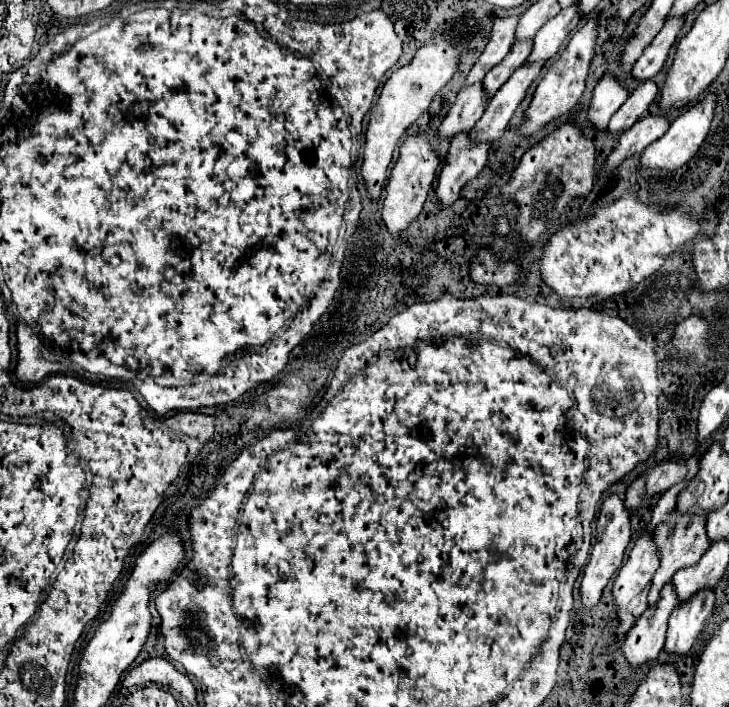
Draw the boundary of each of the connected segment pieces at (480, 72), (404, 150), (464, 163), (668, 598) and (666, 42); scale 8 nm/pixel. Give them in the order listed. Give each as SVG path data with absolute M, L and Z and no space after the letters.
M508 16L508 18L496 18L494 26L492 26L492 36L482 52L482 56L476 60L476 64L472 66L468 78L466 78L466 86L480 82L486 72L490 68L494 68L504 56L506 52L512 48L514 40L516 40L516 24L518 24L520 16Z
M410 134L404 138L400 146L400 158L392 168L390 180L386 184L386 200L382 210L382 218L392 232L402 232L410 224L410 220L414 220L422 212L422 204L436 178L438 164L440 164L440 158L434 152L426 134Z
M460 132L460 136L456 134L452 138L436 190L442 206L450 206L458 198L460 188L468 180L478 176L478 172L486 164L488 150L490 150L488 142L474 142L470 140L468 132Z
M668 582L660 590L660 600L654 606L650 606L644 614L640 614L634 626L626 634L622 650L630 666L636 668L656 662L658 654L664 648L668 616L676 606L678 606L678 596L674 584Z
M668 16L664 20L662 30L644 48L642 56L636 60L636 64L632 68L632 74L636 78L650 80L650 78L654 78L662 70L662 66L664 66L664 62L668 58L668 52L670 52L672 44L676 42L676 38L678 38L678 34L682 30L682 24L684 24L684 16L674 16L674 18Z

